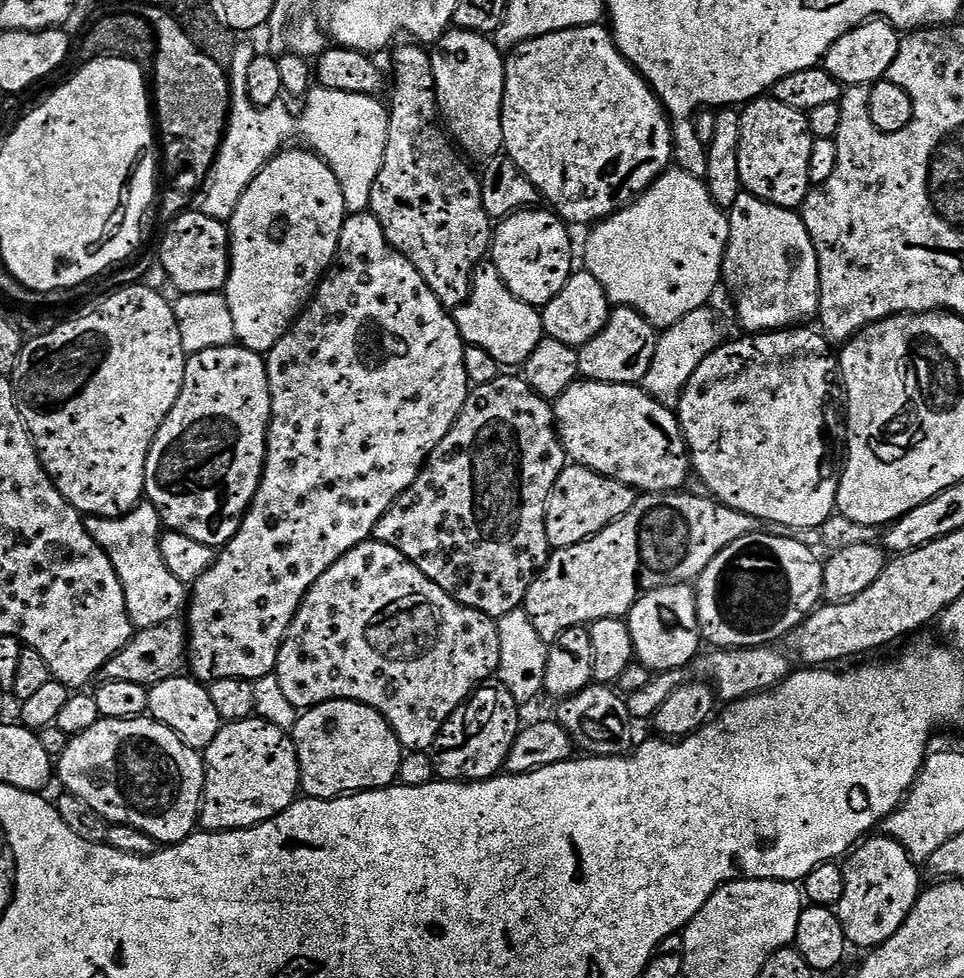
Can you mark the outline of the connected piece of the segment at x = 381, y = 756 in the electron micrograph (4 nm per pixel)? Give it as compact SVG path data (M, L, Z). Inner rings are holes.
M331 700L301 711L299 716L300 721L297 722L296 729L291 729L290 735L300 763L300 786L311 799L335 800L337 796L386 788L397 783L402 755L400 740L386 722L386 718L378 714L378 710L353 700Z

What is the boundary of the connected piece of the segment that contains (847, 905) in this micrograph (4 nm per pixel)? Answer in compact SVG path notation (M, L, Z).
M887 834L879 835L873 835L853 848L842 864L844 889L834 911L853 949L875 950L894 938L906 922L910 910L914 910L922 891L917 861L895 838Z

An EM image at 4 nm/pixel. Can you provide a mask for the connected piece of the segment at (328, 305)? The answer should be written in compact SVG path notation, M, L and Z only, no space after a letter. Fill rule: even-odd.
M371 211L353 212L345 219L342 226L342 234L336 246L336 259L331 267L336 272L336 276L325 275L315 289L314 295L308 301L303 312L296 317L295 324L289 328L288 333L280 339L276 345L266 353L266 363L268 365L268 382L270 384L270 402L272 403L272 420L268 424L268 449L266 450L266 458L264 459L264 473L260 479L258 490L252 499L252 505L248 508L248 512L242 518L240 528L234 534L234 538L230 538L230 542L219 549L216 560L208 567L206 574L202 574L196 579L195 584L190 588L190 599L186 604L186 623L187 623L187 667L190 669L191 675L201 682L211 682L213 680L221 680L222 678L238 678L239 680L250 680L260 682L263 676L271 677L276 670L278 662L278 650L284 641L284 635L288 633L290 622L296 617L296 611L300 609L300 604L304 601L304 595L310 590L310 586L314 586L314 582L318 582L318 578L322 578L322 574L326 574L326 570L330 570L330 566L334 566L334 562L338 562L338 558L342 558L350 550L354 550L354 546L363 544L364 541L373 539L378 522L386 514L386 510L390 510L390 506L394 506L394 502L398 499L408 487L418 478L418 474L424 469L424 464L428 460L429 454L436 449L438 442L442 442L442 438L446 438L448 431L454 426L454 422L458 418L458 414L462 410L462 406L466 402L470 391L468 383L468 375L466 374L466 366L464 365L465 342L460 337L460 331L456 328L456 321L446 311L440 299L436 297L430 290L430 286L422 278L422 274L418 274L418 270L397 248L393 248L392 243L386 238L386 234L382 230L382 226L378 222L378 218L372 215Z

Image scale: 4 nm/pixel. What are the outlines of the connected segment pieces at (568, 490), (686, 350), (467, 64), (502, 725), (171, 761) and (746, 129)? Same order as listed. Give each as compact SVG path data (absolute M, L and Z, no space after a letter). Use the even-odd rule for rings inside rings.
M581 464L565 466L554 482L554 490L548 499L546 514L546 538L553 549L574 546L598 534L618 518L622 518L634 506L637 491L628 484L612 480Z
M705 306L686 314L686 318L674 322L674 326L659 333L654 350L654 362L650 362L650 370L646 370L646 378L642 385L644 391L649 392L662 406L673 410L679 409L682 394L690 378L694 378L694 370L698 370L698 366L702 366L706 357L725 343L725 340L724 328L720 325L712 306Z
M453 27L436 41L430 55L436 83L436 107L446 125L447 135L469 161L487 162L501 155L504 152L502 102L504 101L505 61L501 50L483 32L467 32L465 28Z
M481 686L450 714L430 755L435 775L442 780L471 782L490 780L507 765L508 755L521 730L521 705L503 686Z
M147 715L139 716L133 720L105 720L101 718L90 726L90 730L82 730L82 734L69 739L66 750L58 757L58 780L64 783L63 791L69 796L82 798L86 806L95 810L109 825L128 824L131 828L137 828L146 833L150 838L154 838L157 845L167 846L182 842L193 832L197 831L200 818L200 806L204 799L204 762L201 753L195 748L186 746L174 730L170 730L165 724L159 724L156 720Z
M759 97L743 107L740 115L740 132L739 146L737 150L738 170L741 187L751 193L752 196L757 196L760 200L766 201L768 204L776 204L779 208L799 209L803 205L804 200L808 197L810 191L810 183L808 180L808 167L810 166L810 156L808 155L808 135L814 132L813 125L808 124L809 117L803 112L794 110L790 106L786 106L782 102L773 100L771 97Z

